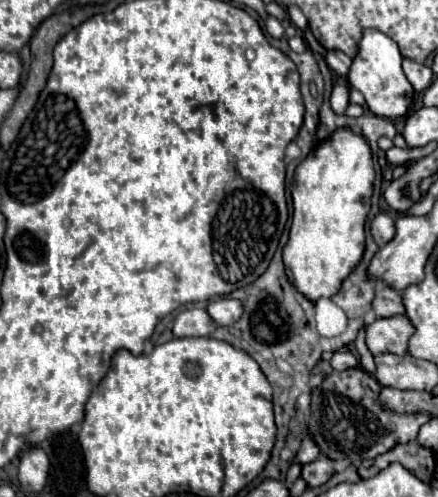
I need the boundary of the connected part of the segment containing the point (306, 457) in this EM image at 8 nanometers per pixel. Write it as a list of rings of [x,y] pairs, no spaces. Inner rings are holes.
[[[307,435],[305,439],[302,440],[300,449],[297,452],[297,455],[295,455],[295,459],[297,459],[301,465],[304,465],[314,461],[319,452],[319,447],[315,445],[315,442],[311,439],[311,436]]]

